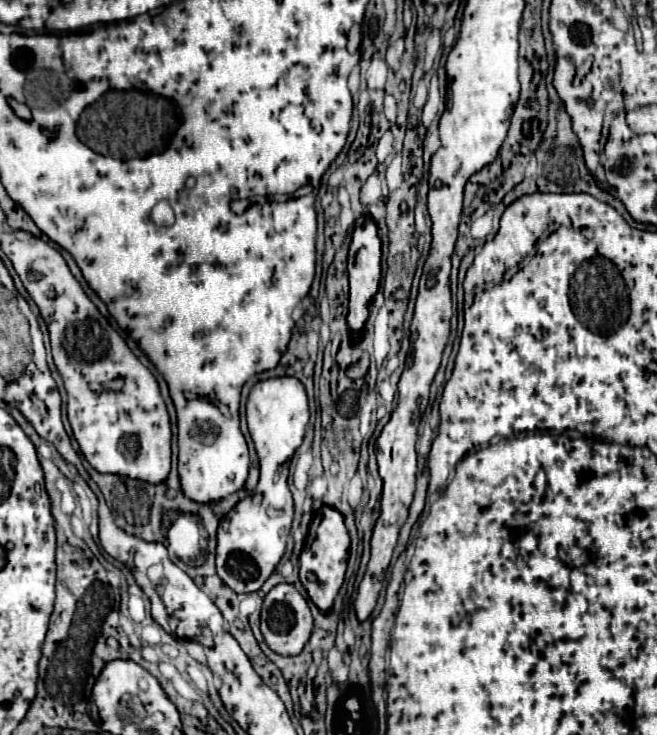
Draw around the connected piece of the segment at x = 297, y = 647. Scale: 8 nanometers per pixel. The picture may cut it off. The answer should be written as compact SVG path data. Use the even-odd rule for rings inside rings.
M280 583L264 597L260 629L272 651L276 651L280 655L298 655L302 651L302 647L308 643L308 639L312 635L312 627L314 627L314 619L312 619L308 601L300 595L300 591L294 585Z

